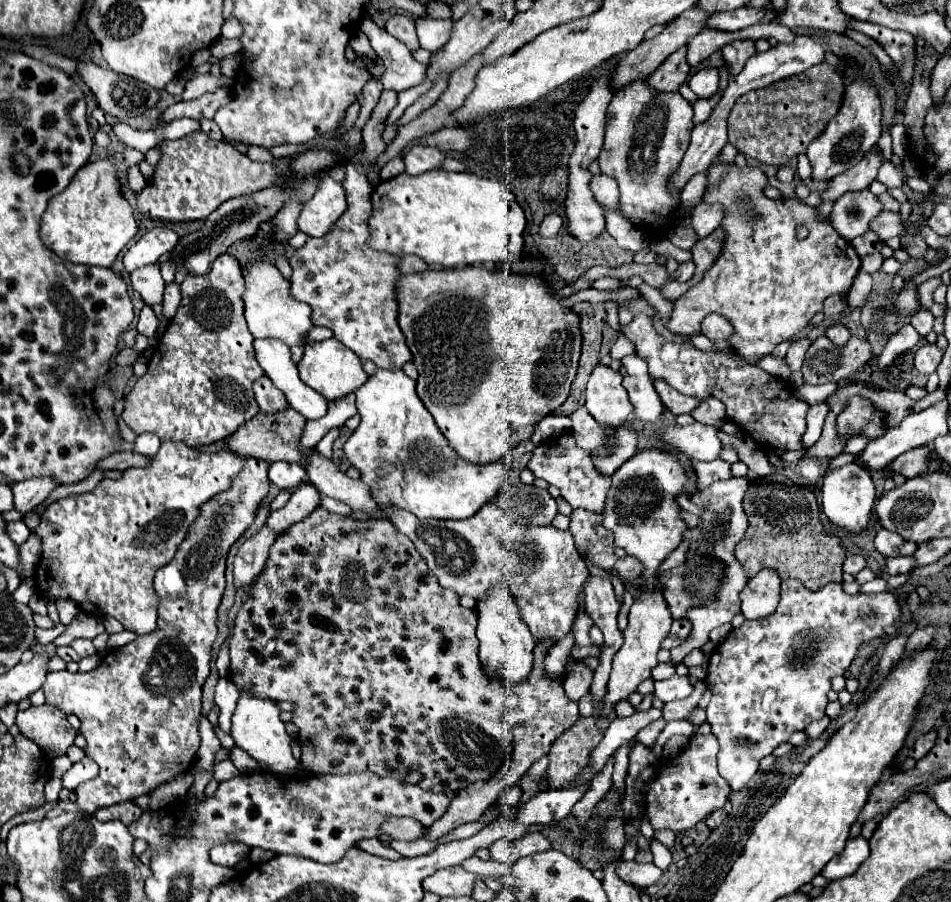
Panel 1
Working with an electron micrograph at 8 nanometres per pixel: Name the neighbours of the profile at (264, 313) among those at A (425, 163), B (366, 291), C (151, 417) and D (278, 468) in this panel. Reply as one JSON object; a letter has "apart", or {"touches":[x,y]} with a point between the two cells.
{"A":"apart","B":{"touches":[301,302]},"C":{"touches":[243,304]},"D":"apart"}

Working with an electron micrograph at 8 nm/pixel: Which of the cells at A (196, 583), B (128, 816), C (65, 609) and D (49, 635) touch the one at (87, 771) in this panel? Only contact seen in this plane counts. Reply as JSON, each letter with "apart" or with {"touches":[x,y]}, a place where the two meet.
{"A":{"touches":[98,771]},"B":"apart","C":"apart","D":"apart"}

